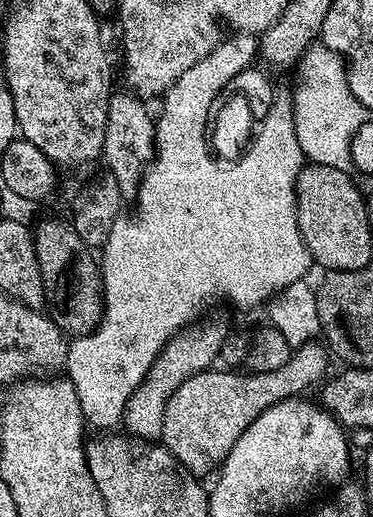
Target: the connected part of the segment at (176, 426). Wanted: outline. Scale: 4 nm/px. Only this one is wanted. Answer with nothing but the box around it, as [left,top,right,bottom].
[163,340,329,476]

